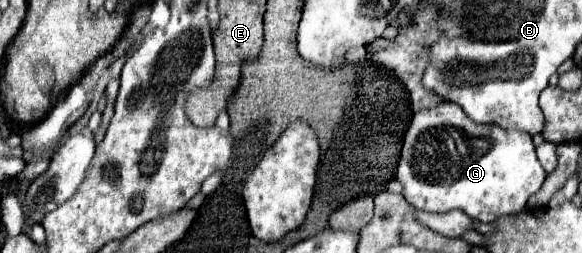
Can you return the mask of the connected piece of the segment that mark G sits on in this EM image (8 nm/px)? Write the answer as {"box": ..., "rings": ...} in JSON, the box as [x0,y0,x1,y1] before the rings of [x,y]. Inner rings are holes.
{"box":[395,103,545,223],"rings":[[[441,103],[415,113],[405,133],[395,175],[403,185],[403,197],[413,207],[431,213],[461,209],[481,223],[493,223],[499,215],[521,213],[527,199],[541,189],[545,177],[531,135],[475,123],[455,103]]]}

